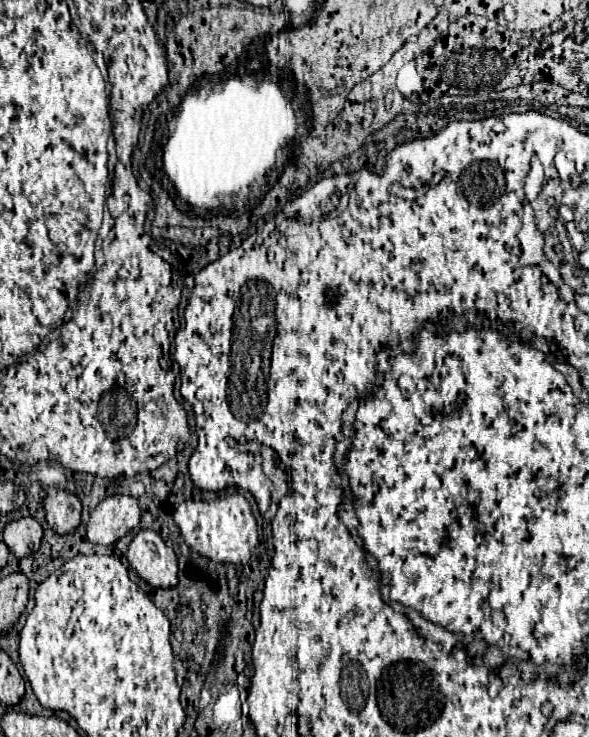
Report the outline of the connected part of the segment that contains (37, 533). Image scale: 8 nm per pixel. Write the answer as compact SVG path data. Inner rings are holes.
M22 518L10 522L2 534L2 542L16 558L26 558L34 554L40 548L40 540L42 540L42 526L34 518Z

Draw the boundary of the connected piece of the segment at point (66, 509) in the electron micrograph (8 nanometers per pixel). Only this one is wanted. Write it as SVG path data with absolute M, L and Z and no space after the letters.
M64 490L50 492L44 500L44 510L50 528L58 534L70 534L80 526L82 506L74 494L68 494Z

